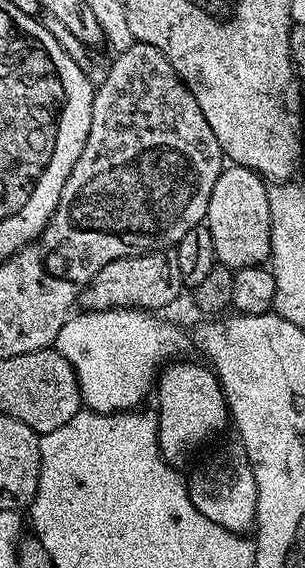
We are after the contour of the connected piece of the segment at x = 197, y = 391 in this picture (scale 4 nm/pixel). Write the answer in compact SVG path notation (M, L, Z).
M172 360L159 371L154 382L155 393L160 393L160 410L158 409L158 440L160 454L168 465L183 467L183 462L195 452L199 446L204 446L208 438L212 438L230 422L228 401L216 379L216 371L196 362L180 362Z

